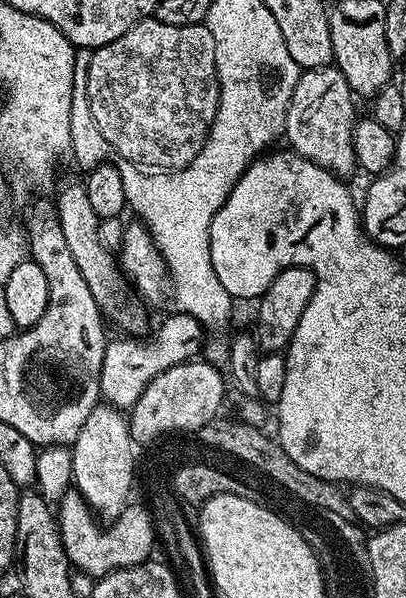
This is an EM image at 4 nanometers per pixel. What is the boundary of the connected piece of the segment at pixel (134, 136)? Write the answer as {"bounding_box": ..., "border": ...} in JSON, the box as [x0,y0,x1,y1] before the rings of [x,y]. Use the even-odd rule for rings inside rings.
{"bounding_box":[88,17,218,171],"border":[[[147,17],[141,19],[124,37],[116,37],[103,47],[93,48],[94,56],[88,67],[88,102],[91,105],[92,116],[96,119],[96,126],[104,133],[104,138],[110,144],[113,154],[119,160],[133,163],[143,169],[161,169],[164,171],[178,171],[181,167],[187,167],[200,153],[204,141],[210,132],[212,121],[216,117],[218,108],[218,74],[216,73],[216,45],[212,41],[212,33],[206,28],[205,23],[196,25],[164,25],[164,21]]]}

